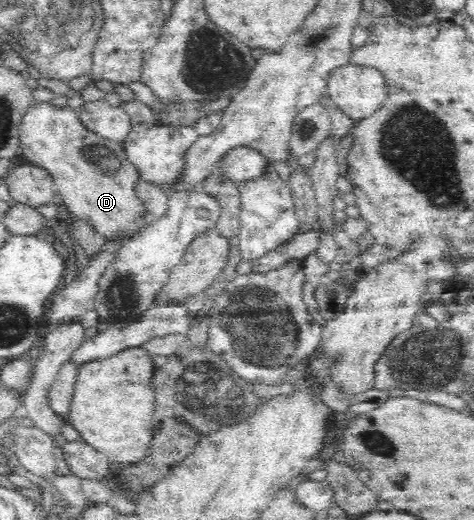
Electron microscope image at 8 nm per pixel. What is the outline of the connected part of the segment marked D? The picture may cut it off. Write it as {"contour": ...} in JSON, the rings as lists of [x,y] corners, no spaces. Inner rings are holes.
{"contour":[[[51,101],[33,102],[19,126],[19,153],[49,172],[57,188],[58,201],[65,203],[71,216],[84,218],[106,239],[117,232],[127,232],[143,224],[143,203],[133,189],[138,180],[138,171],[125,154],[122,143],[91,132],[83,125],[78,110],[72,110],[67,104],[57,106]]]}

